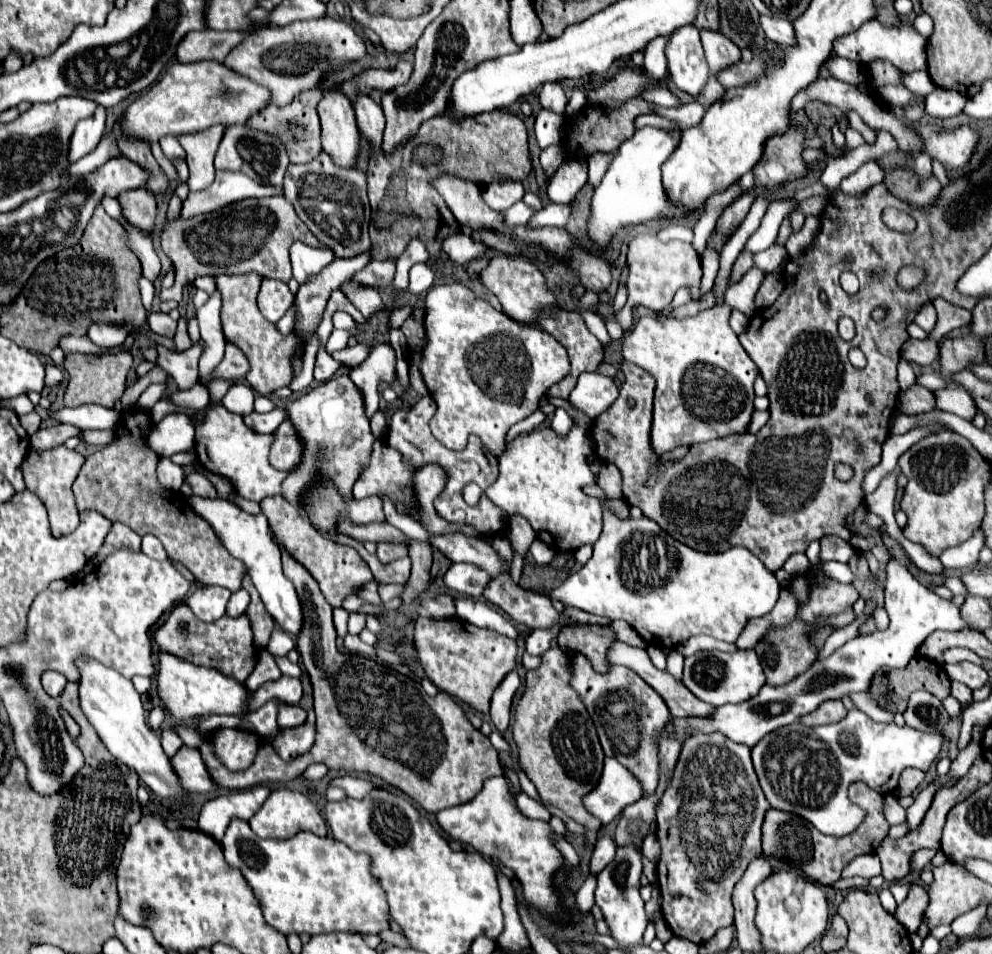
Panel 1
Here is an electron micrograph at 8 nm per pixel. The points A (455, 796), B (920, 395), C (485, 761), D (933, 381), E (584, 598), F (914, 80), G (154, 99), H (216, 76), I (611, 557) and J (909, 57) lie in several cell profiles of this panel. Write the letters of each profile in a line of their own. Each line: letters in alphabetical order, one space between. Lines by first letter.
A C
B
D
E I
F
G H
J

